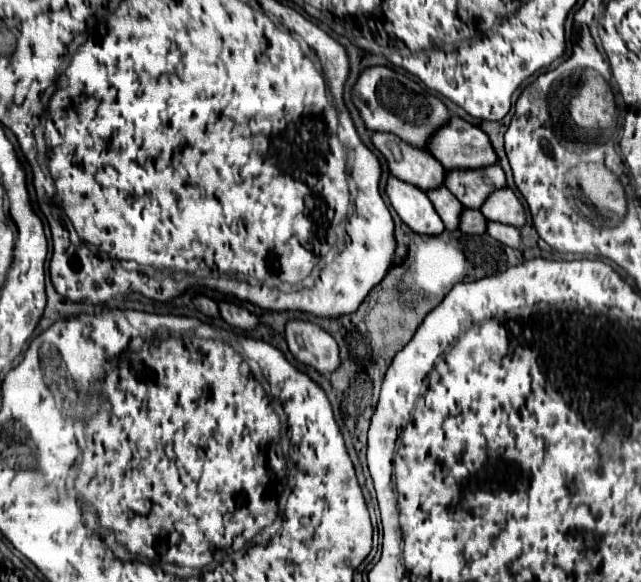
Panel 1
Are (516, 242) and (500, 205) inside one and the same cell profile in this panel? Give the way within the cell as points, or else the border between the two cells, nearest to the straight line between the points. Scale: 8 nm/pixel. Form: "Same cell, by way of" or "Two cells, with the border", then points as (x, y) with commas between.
Two cells, with the border (487, 222), (495, 221), (496, 223), (503, 223), (504, 225), (511, 225), (513, 228), (520, 230)

